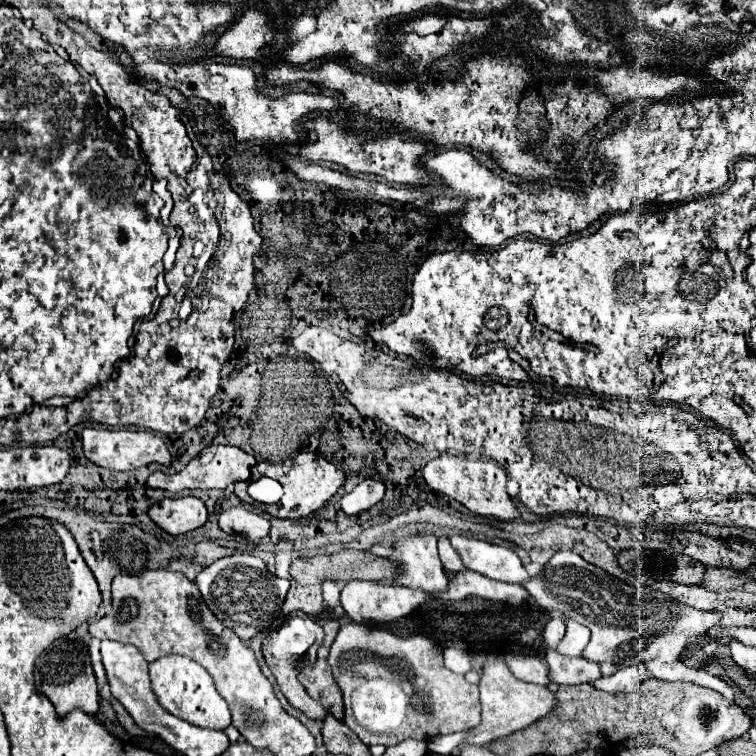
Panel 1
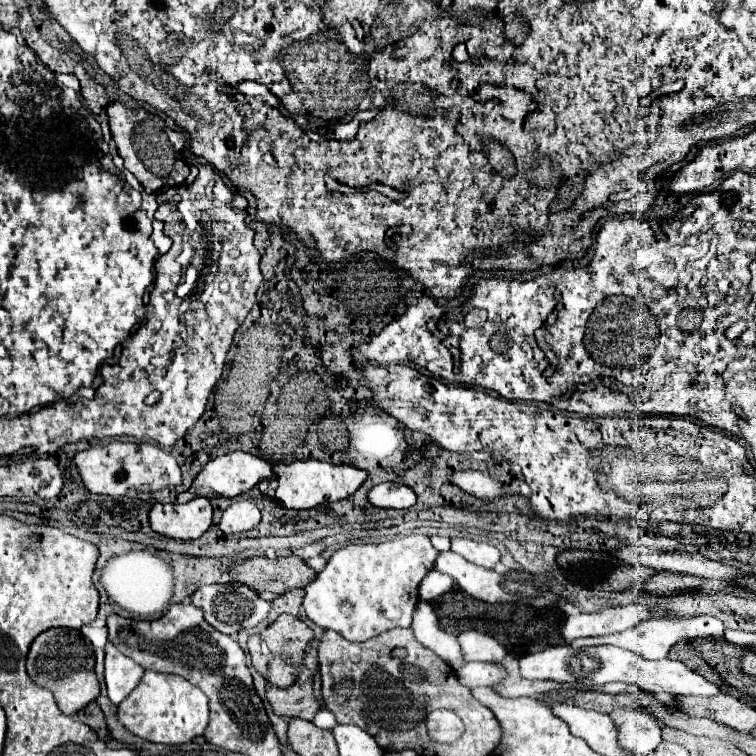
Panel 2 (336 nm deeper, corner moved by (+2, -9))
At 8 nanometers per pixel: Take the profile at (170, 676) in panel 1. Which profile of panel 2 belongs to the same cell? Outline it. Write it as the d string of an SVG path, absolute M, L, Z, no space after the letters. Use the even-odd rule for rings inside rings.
M144 672L140 684L118 706L118 712L122 724L132 734L160 744L192 742L196 736L202 736L206 732L206 726L210 722L208 698L198 686L182 680L182 676L158 672Z

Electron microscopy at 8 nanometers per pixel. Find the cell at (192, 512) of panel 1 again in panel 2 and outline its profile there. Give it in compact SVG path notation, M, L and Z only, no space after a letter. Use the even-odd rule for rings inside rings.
M194 498L186 504L154 504L150 510L150 526L154 532L176 538L194 540L212 524L212 506L206 498Z

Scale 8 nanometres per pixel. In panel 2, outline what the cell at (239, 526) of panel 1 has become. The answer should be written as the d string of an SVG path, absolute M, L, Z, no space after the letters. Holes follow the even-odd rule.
M238 500L238 502L232 502L224 510L222 520L220 520L220 530L224 534L244 534L244 532L256 528L260 518L262 518L260 510L256 508L254 502Z

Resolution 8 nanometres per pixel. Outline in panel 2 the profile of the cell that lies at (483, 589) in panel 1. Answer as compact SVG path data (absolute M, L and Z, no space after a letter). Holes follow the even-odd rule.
M430 570L420 582L420 598L424 602L432 602L432 600L452 592L454 588L456 588L456 584L454 584L454 580L448 574Z

